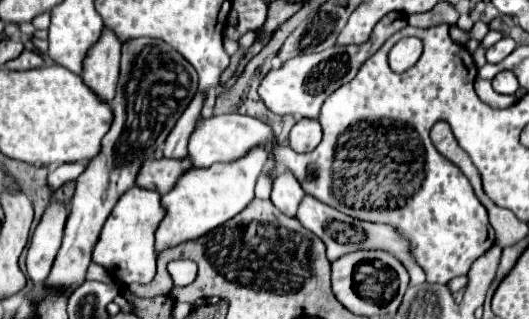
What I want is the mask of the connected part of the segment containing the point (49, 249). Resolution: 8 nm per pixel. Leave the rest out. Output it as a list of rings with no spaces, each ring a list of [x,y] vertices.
[[[50,203],[42,221],[38,223],[30,249],[26,255],[26,275],[34,283],[42,283],[54,263],[54,257],[62,243],[62,229],[66,225],[68,207],[62,203]]]

